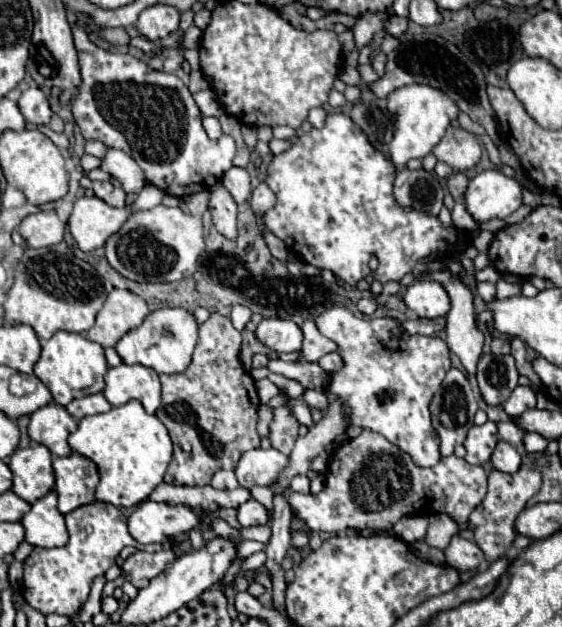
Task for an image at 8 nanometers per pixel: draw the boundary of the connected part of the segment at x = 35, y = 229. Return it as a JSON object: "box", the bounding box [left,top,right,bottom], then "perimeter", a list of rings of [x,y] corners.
{"box":[19,210,65,248],"perimeter":[[[43,210],[37,214],[29,214],[19,224],[19,234],[31,248],[45,248],[59,244],[65,234],[65,224],[53,210]]]}

